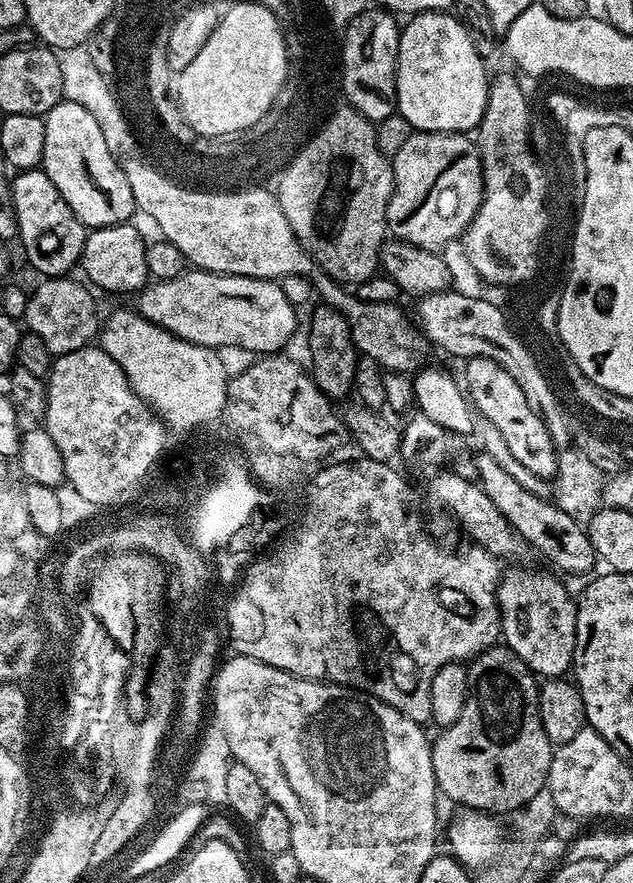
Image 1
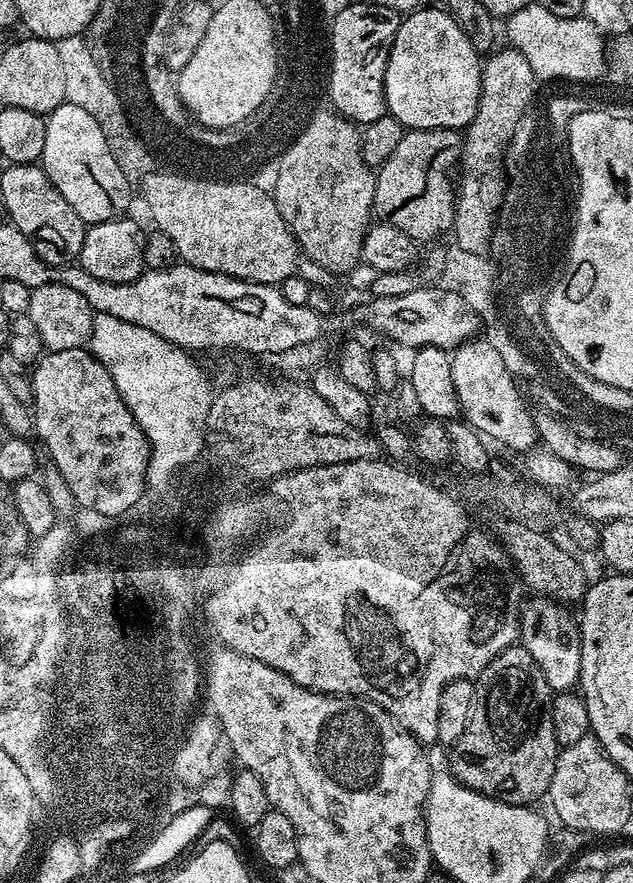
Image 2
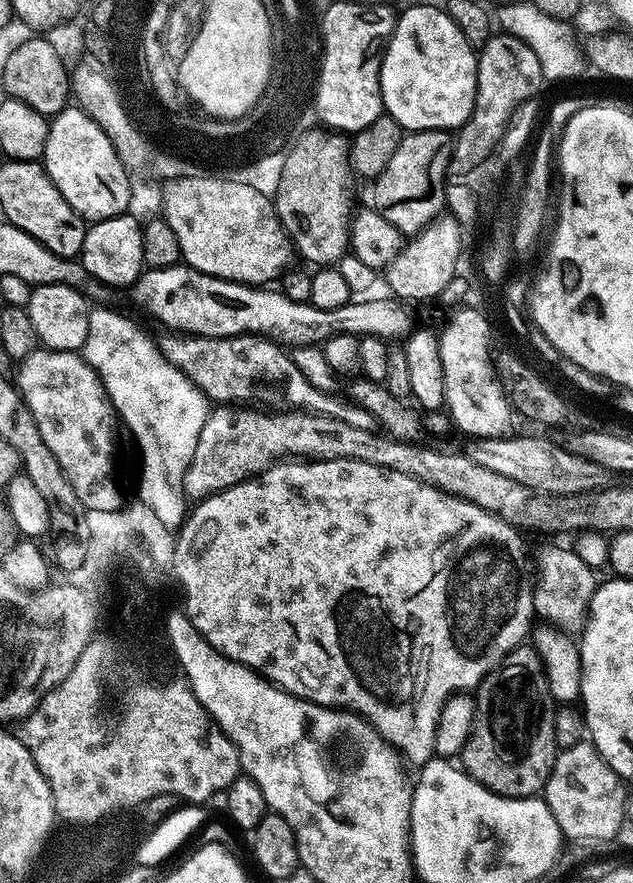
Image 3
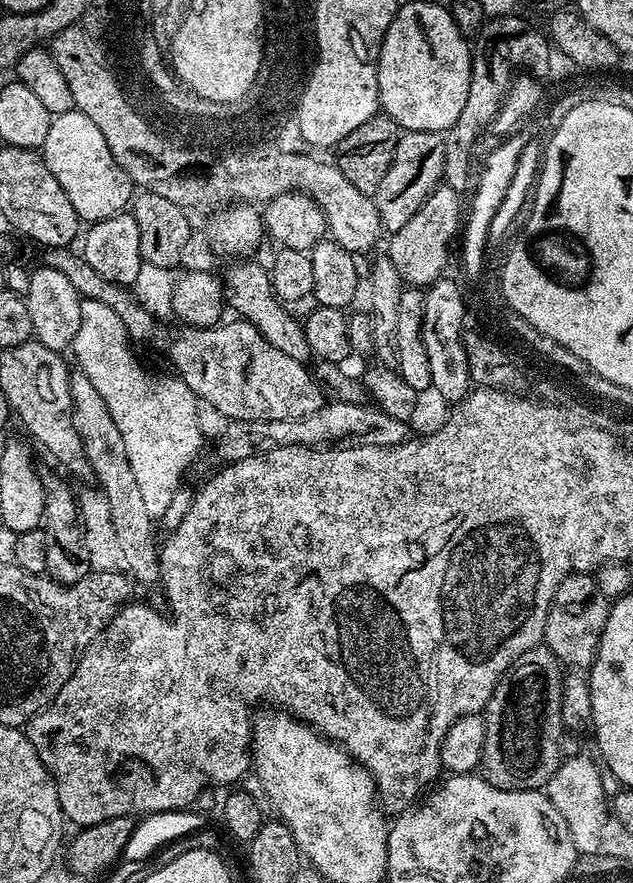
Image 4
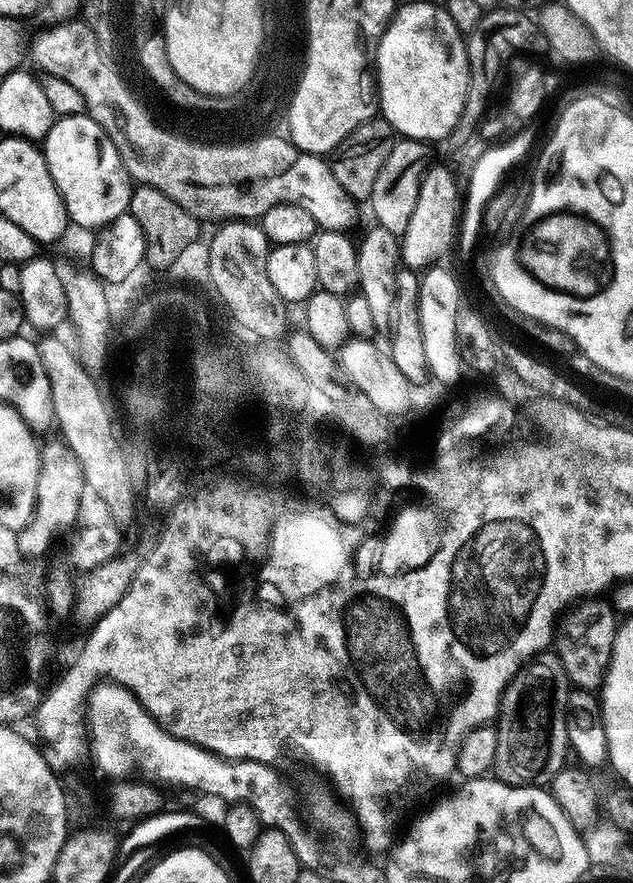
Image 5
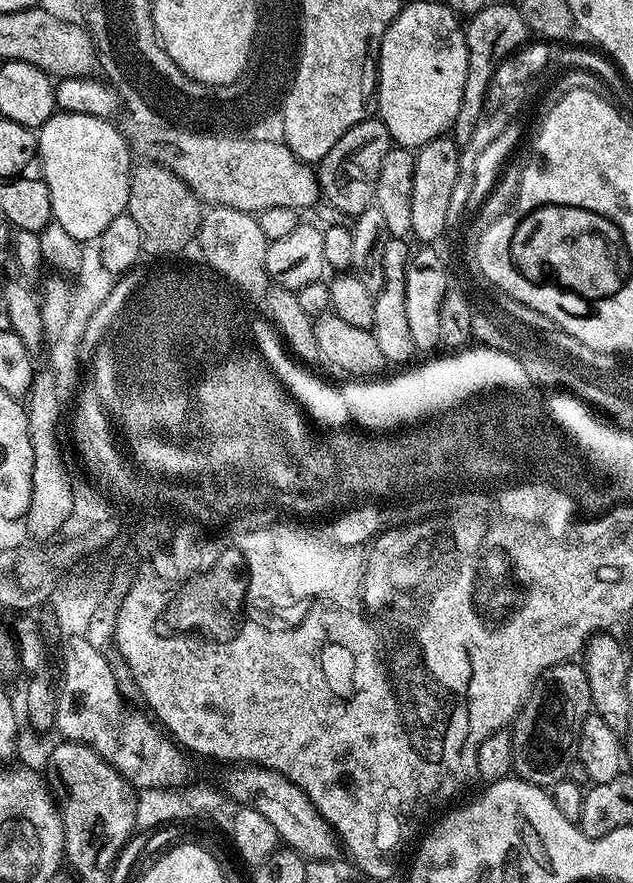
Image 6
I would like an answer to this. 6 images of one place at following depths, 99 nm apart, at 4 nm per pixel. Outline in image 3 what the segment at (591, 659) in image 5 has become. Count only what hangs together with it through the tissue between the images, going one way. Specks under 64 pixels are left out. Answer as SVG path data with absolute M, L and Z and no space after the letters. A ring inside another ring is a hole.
M550 548L538 560L538 583L535 585L536 614L545 625L567 634L580 634L588 626L592 599L598 587L597 573L579 557L576 550Z

